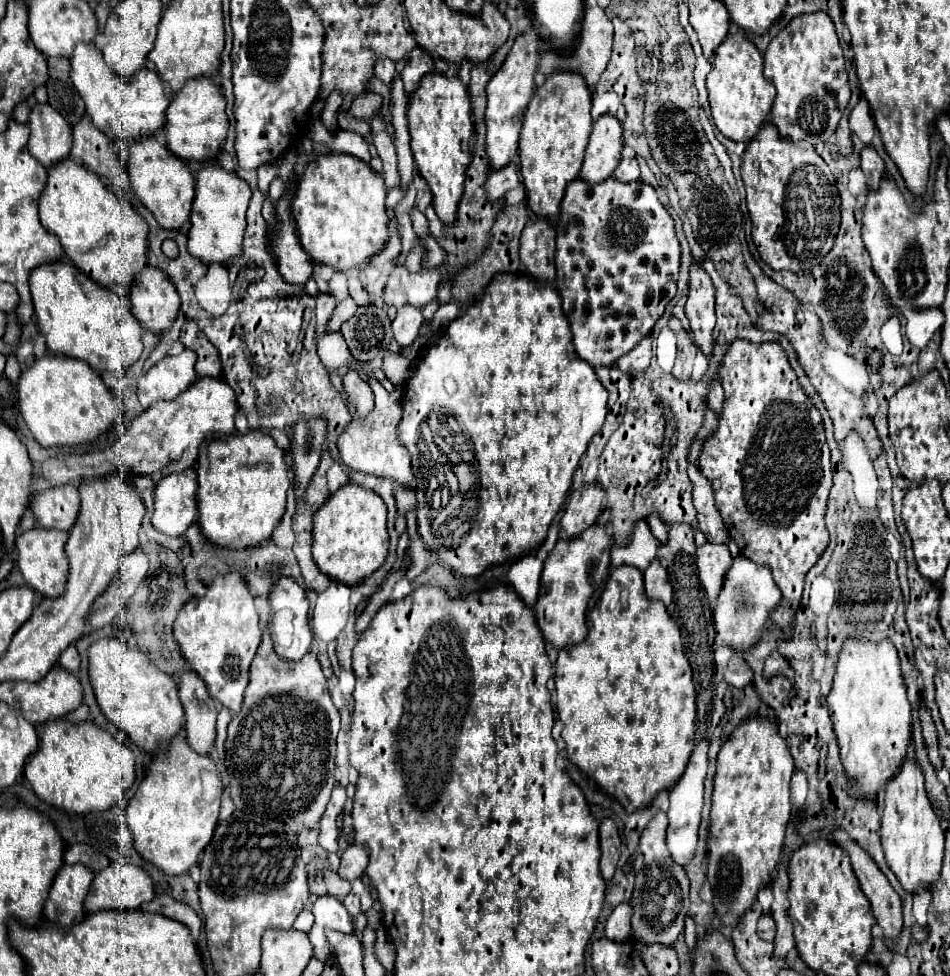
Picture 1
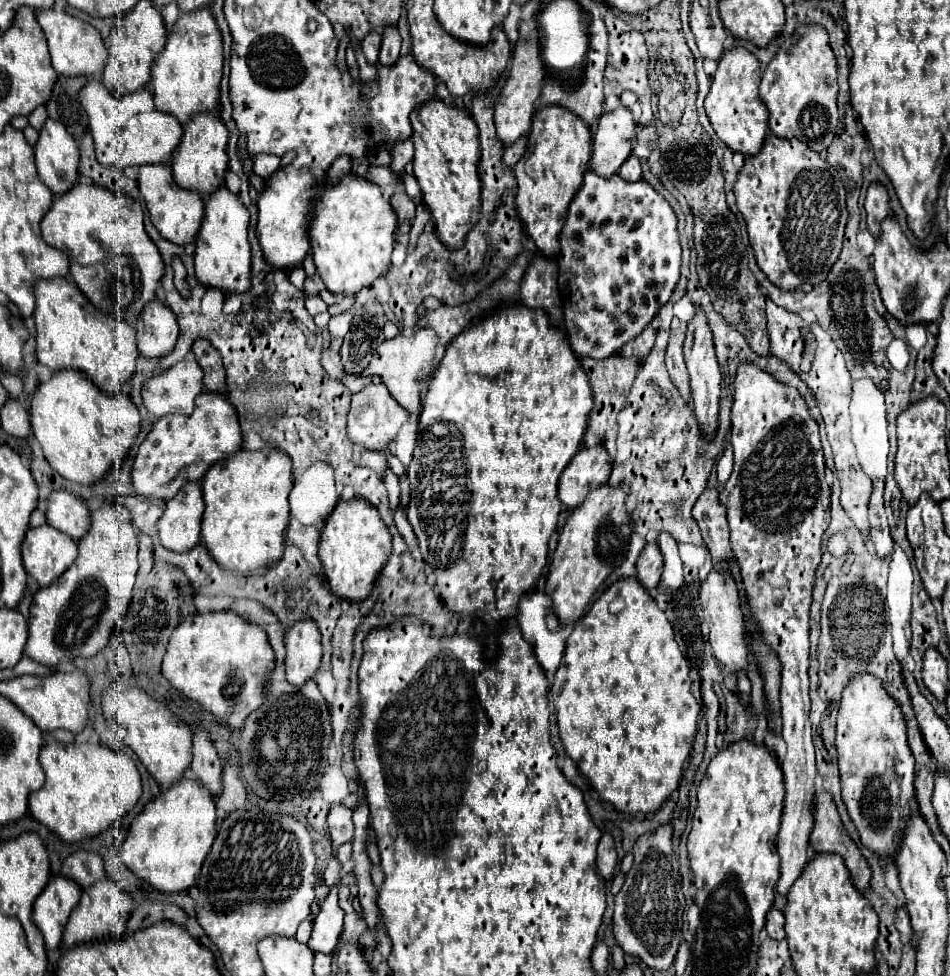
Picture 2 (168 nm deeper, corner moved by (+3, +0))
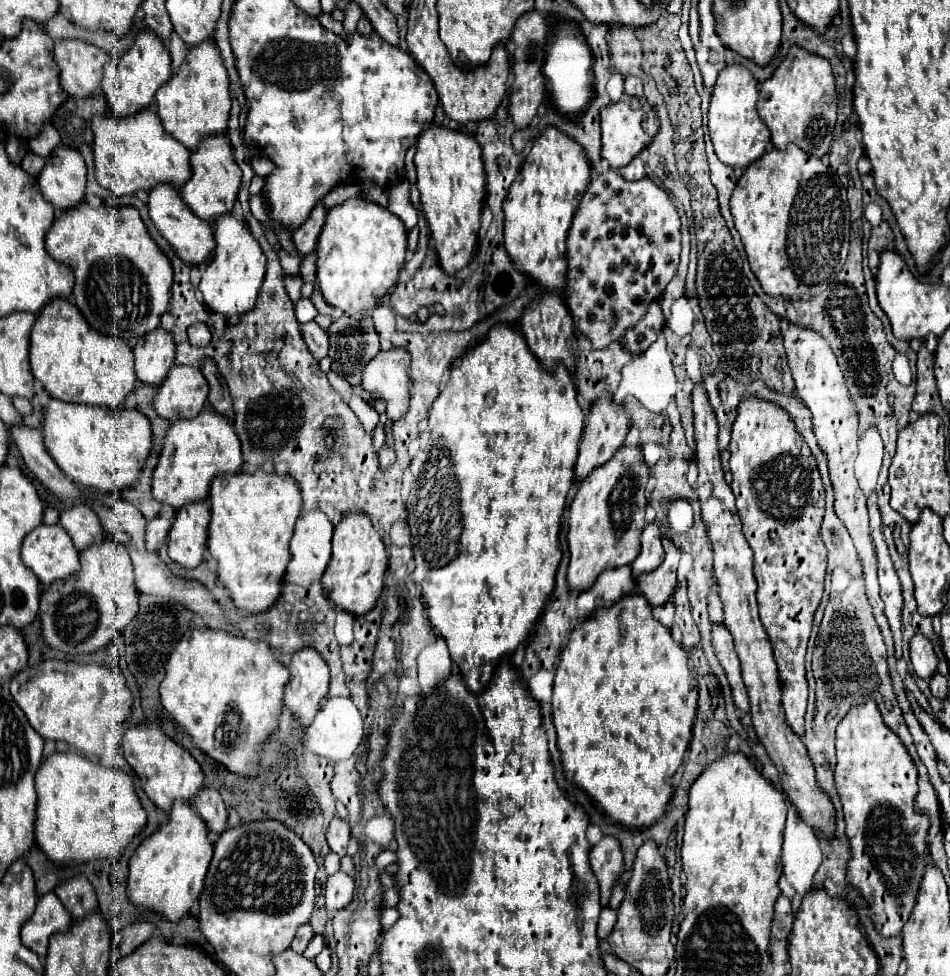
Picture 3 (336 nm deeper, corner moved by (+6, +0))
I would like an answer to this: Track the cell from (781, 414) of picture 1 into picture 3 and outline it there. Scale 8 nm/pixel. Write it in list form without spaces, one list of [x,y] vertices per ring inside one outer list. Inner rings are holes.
[[[743,397],[737,407],[737,419],[731,431],[729,443],[731,459],[729,469],[733,473],[733,495],[737,499],[737,515],[743,525],[743,535],[755,553],[753,573],[757,579],[757,603],[761,623],[773,643],[773,653],[783,685],[783,709],[787,723],[797,737],[805,735],[805,709],[807,709],[807,679],[805,679],[805,651],[811,633],[813,615],[823,595],[823,579],[827,565],[827,549],[821,541],[821,521],[825,513],[825,489],[817,469],[817,461],[799,435],[791,415],[777,403],[769,403],[759,397]]]

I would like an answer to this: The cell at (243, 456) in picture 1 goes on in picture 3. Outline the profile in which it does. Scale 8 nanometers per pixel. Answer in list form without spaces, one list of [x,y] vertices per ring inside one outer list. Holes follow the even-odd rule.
[[[259,469],[257,473],[235,473],[227,477],[215,477],[209,489],[211,503],[211,521],[207,531],[207,549],[213,559],[217,559],[219,581],[225,585],[235,605],[243,611],[243,615],[259,613],[271,607],[281,591],[281,577],[291,559],[289,555],[289,539],[293,535],[293,525],[301,513],[301,493],[295,487],[291,477],[283,477],[279,473],[267,473]]]

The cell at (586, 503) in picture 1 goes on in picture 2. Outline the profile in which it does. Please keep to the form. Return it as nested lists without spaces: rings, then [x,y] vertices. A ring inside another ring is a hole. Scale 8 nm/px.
[[[580,447],[564,469],[558,483],[558,497],[566,509],[576,509],[590,491],[608,481],[612,457],[606,447]]]

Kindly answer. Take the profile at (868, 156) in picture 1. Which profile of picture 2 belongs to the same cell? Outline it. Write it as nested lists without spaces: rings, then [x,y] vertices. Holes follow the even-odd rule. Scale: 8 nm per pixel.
[[[872,183],[868,187],[868,195],[866,195],[866,203],[864,203],[864,209],[866,209],[866,225],[868,225],[868,231],[874,239],[878,239],[880,235],[880,223],[888,217],[890,213],[890,197],[886,193],[886,187],[880,185],[880,183]]]

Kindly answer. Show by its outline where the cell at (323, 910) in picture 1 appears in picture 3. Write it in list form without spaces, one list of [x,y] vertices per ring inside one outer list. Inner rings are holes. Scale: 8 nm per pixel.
[[[313,935],[313,939],[309,941],[309,945],[307,945],[307,949],[305,949],[305,957],[307,959],[313,959],[317,953],[321,953],[321,949],[325,947],[325,937],[323,935]]]

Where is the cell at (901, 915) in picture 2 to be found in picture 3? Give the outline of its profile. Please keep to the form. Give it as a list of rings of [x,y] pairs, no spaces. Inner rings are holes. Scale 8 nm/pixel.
[[[875,701],[851,707],[843,721],[837,725],[837,767],[835,787],[845,813],[845,833],[851,841],[851,861],[847,867],[847,879],[857,887],[867,903],[871,905],[873,921],[883,937],[901,935],[903,925],[909,919],[911,907],[915,905],[915,891],[923,877],[923,867],[931,861],[927,851],[927,827],[929,819],[915,807],[917,797],[917,767],[901,743],[899,735],[883,723],[883,717]]]

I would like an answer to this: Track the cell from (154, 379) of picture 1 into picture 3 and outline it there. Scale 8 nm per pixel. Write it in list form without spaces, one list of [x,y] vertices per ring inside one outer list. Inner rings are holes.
[[[175,365],[157,389],[153,409],[167,421],[193,419],[207,405],[207,379],[199,367]]]

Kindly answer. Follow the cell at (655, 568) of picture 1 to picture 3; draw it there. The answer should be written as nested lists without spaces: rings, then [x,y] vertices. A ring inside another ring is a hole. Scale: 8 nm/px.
[[[651,523],[643,529],[641,535],[641,549],[635,561],[631,563],[633,577],[637,579],[643,573],[651,573],[663,561],[663,547],[661,547],[661,527],[659,523]]]

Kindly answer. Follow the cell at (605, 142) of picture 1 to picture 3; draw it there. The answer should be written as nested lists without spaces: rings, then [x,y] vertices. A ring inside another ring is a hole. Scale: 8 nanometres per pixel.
[[[625,97],[617,103],[611,103],[607,107],[603,107],[601,111],[601,131],[603,131],[603,147],[601,147],[601,157],[609,163],[611,169],[621,169],[627,163],[631,163],[631,159],[645,147],[651,143],[655,131],[657,131],[659,121],[655,119],[655,111],[653,107],[637,97]]]

